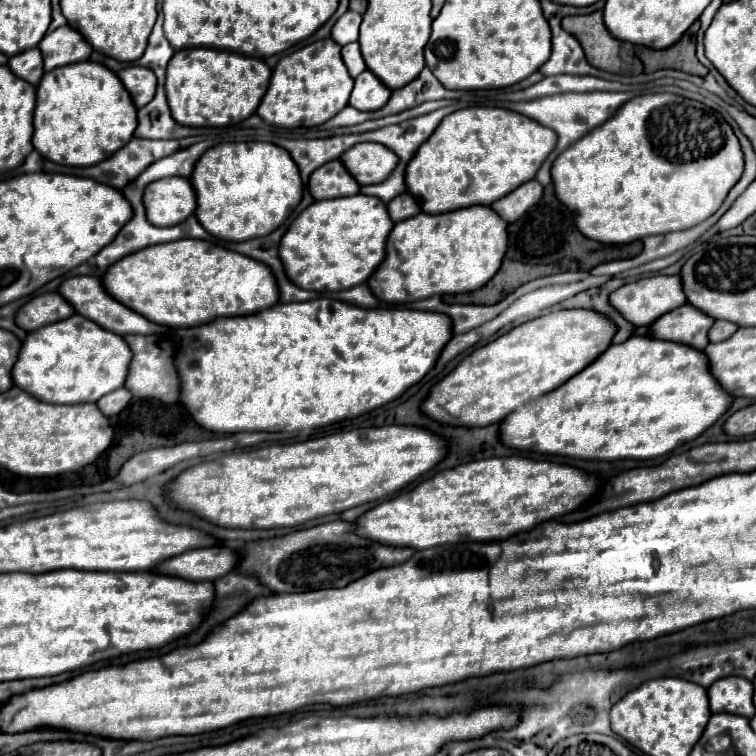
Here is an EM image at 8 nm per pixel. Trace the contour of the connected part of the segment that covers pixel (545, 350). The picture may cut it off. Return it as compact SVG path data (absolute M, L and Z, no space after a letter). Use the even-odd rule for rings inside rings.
M551 311L475 349L431 387L419 409L443 425L485 427L499 423L511 411L557 389L585 369L611 345L613 335L615 325L595 311Z

